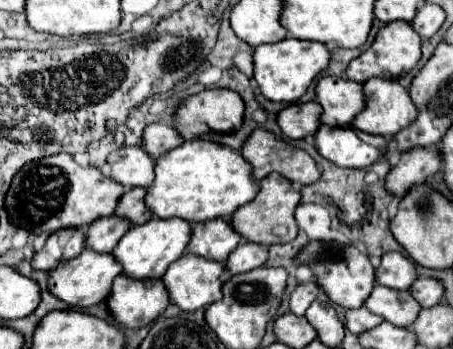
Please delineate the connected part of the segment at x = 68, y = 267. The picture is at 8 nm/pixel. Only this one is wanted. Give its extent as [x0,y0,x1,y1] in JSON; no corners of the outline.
[49,248,123,308]

